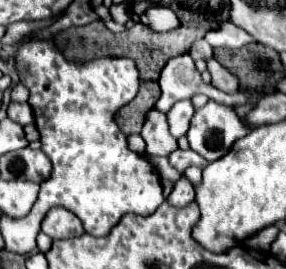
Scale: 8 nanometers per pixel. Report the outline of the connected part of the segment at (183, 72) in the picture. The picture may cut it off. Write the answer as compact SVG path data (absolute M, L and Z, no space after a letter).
M188 53L172 57L168 61L164 73L160 75L160 87L162 87L162 97L156 103L156 111L162 113L168 113L176 101L190 99L196 93L204 93L210 99L218 103L226 103L230 107L234 107L234 103L246 103L246 99L242 99L242 91L230 95L216 89L212 83L204 83L200 71L194 65L194 59Z

